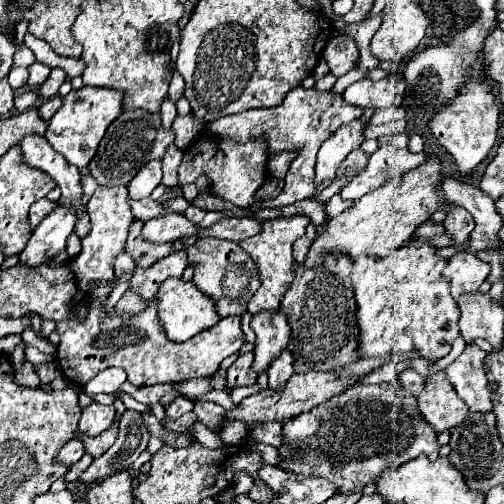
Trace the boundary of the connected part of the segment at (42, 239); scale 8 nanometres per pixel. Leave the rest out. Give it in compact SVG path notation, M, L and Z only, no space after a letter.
M57 203L55 211L51 211L31 233L27 247L19 254L20 263L27 267L39 267L51 257L59 255L65 249L67 235L73 233L75 221L75 209Z

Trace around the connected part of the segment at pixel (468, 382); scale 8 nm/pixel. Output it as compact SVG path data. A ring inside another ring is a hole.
M467 343L465 351L449 367L445 367L445 377L453 383L453 389L467 403L469 411L487 413L493 407L493 391L487 381L485 355L487 353L477 345Z

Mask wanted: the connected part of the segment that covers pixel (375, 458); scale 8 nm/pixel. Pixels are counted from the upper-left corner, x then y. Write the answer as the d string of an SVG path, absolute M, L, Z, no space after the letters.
M395 383L357 385L341 395L335 395L327 403L291 419L283 427L283 437L285 441L279 447L281 467L285 471L301 473L307 477L325 477L339 487L339 493L363 491L363 487L375 483L383 471L399 467L421 453L425 453L431 461L439 457L437 433L433 427L429 427L429 423L425 423L425 419L421 419L421 413L417 411L417 397Z

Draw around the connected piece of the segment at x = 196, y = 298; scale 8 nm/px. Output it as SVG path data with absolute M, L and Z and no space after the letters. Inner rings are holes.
M169 277L161 287L159 287L159 293L157 293L157 301L159 301L159 319L165 327L165 333L169 339L173 341L187 341L195 335L199 335L201 331L213 327L219 323L219 313L215 309L215 301L201 293L197 289L195 283L191 281L183 281L181 277Z

